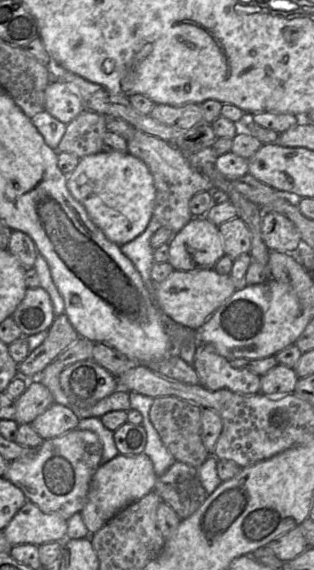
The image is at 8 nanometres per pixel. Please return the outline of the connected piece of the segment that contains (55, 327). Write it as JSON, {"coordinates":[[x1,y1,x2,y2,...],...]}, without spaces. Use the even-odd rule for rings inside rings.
{"coordinates":[[66,313,56,316,43,343,19,364,19,375,28,380,36,379,47,365,79,338]]}

